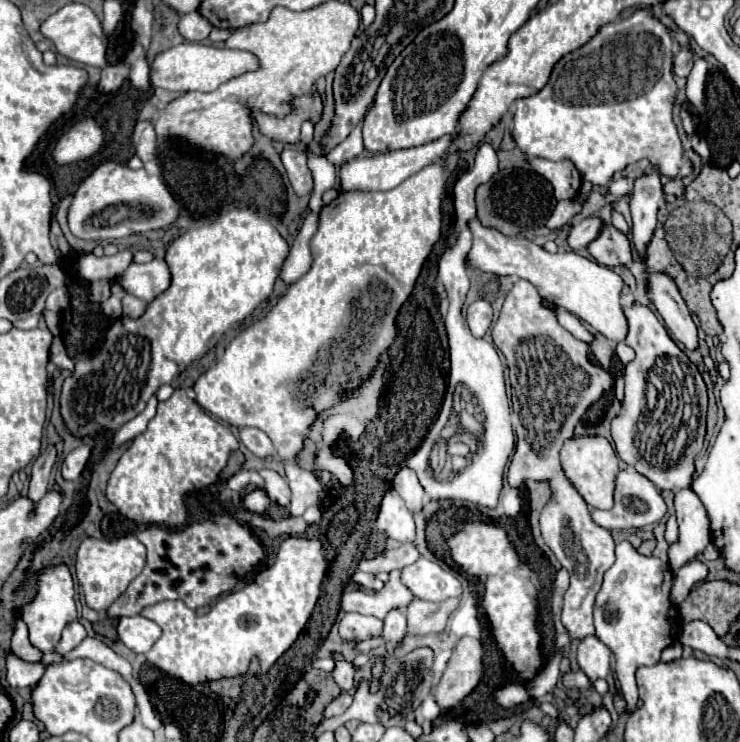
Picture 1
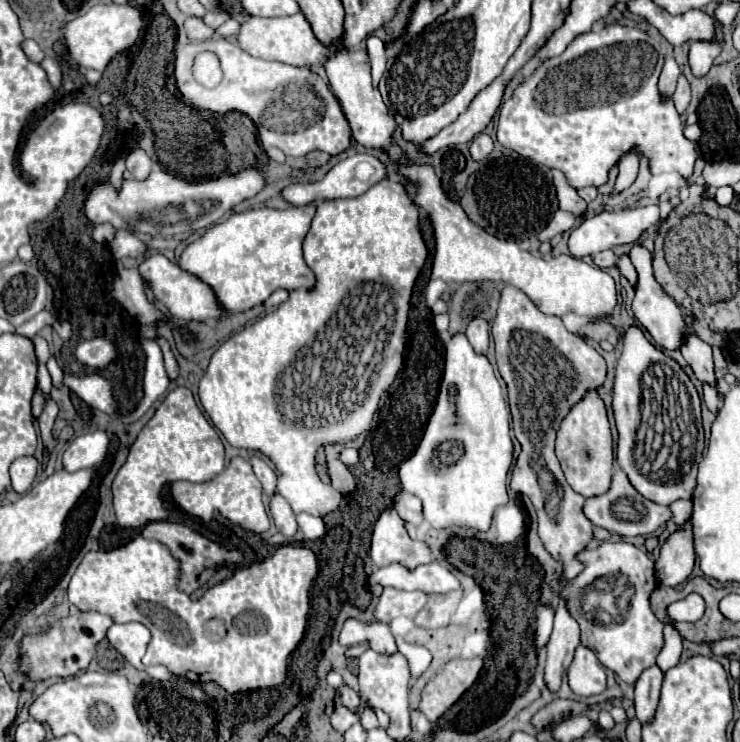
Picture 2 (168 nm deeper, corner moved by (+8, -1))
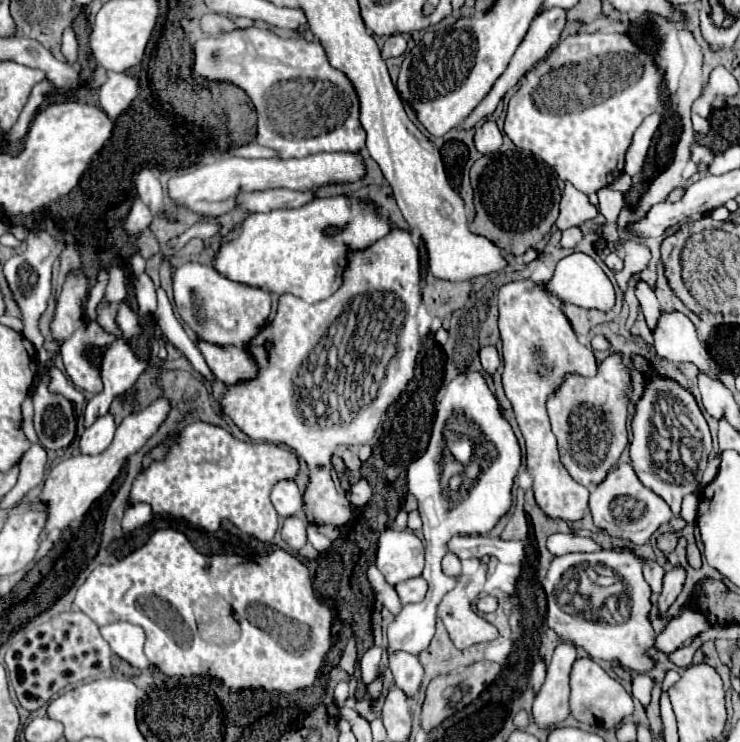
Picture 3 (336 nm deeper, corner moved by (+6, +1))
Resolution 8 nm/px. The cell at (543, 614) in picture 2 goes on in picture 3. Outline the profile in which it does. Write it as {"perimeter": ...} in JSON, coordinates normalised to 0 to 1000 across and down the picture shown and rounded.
{"perimeter":[[[727,884],[727,889],[722,892],[715,914],[715,925],[722,927],[722,933],[727,933],[727,927],[732,925],[735,911],[738,911],[738,889],[735,889],[735,884]]]}

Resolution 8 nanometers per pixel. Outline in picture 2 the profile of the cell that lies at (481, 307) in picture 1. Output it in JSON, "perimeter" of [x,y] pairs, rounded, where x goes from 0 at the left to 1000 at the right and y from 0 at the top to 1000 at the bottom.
{"perimeter":[[[641,429],[635,437],[632,437],[632,445],[630,445],[630,456],[632,461],[638,464],[638,469],[646,474],[646,477],[657,477],[659,474],[659,434],[651,431],[651,429]]]}

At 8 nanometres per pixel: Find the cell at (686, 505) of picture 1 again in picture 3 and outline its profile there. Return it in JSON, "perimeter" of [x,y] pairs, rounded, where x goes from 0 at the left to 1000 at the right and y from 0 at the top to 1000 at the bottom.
{"perimeter":[[[911,763],[908,768],[897,771],[897,779],[895,779],[895,801],[889,806],[889,819],[892,819],[892,827],[895,830],[900,830],[900,822],[905,819],[905,814],[919,801],[924,784],[927,784],[927,768],[922,763]]]}

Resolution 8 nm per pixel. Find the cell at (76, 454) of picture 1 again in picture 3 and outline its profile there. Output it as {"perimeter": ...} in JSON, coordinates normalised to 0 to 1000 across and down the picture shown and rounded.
{"perimeter":[[[141,558],[135,561],[122,577],[114,580],[114,585],[108,588],[108,609],[111,612],[119,612],[119,615],[127,615],[127,612],[135,612],[141,609],[151,590],[154,590],[154,580],[157,580],[157,571],[154,571],[154,563],[149,558]]]}

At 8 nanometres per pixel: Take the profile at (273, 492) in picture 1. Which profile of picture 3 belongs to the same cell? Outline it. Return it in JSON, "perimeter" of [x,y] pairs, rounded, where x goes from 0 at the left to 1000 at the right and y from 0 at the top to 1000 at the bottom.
{"perimeter":[[[389,695],[381,706],[381,728],[395,739],[405,741],[414,733],[414,701],[403,695]]]}

